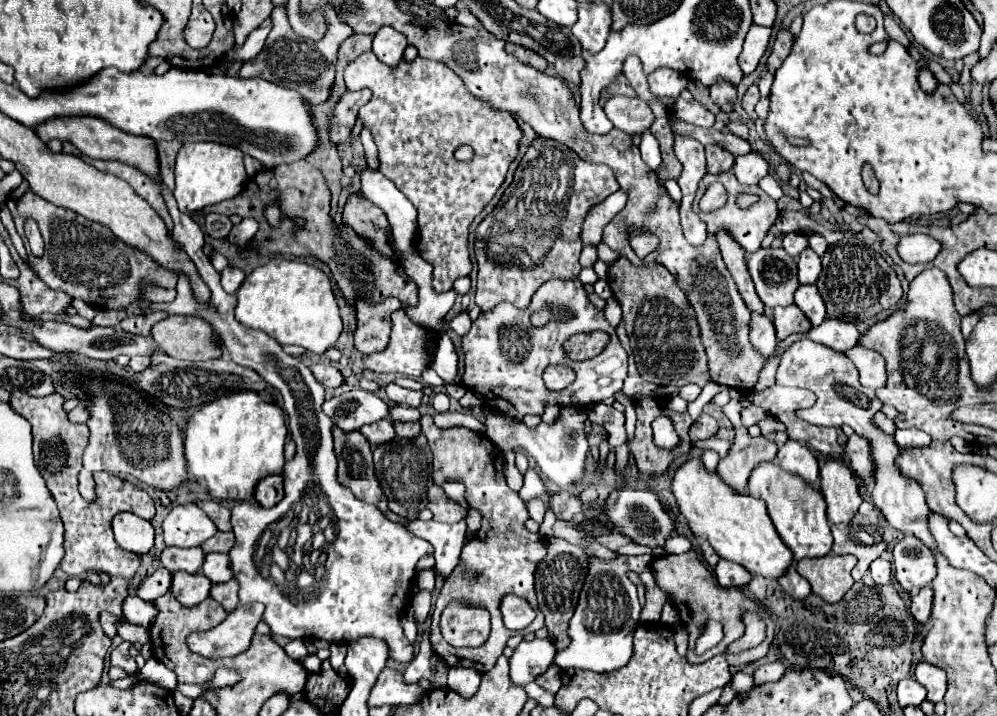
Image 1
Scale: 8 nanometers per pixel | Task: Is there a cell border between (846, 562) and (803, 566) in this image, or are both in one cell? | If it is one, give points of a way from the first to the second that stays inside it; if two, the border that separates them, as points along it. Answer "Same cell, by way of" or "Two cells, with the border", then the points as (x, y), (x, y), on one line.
Same cell, by way of (825, 562)

